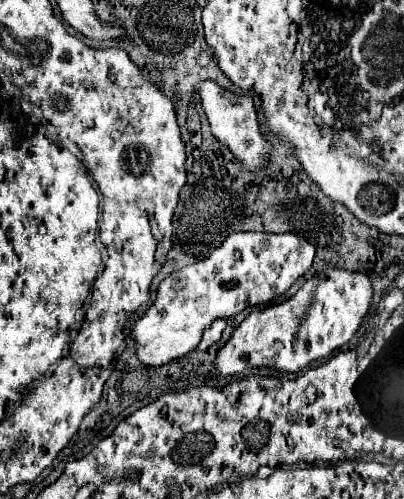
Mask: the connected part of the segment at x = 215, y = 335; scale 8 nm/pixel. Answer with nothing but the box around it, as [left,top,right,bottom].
[197,318,225,350]

